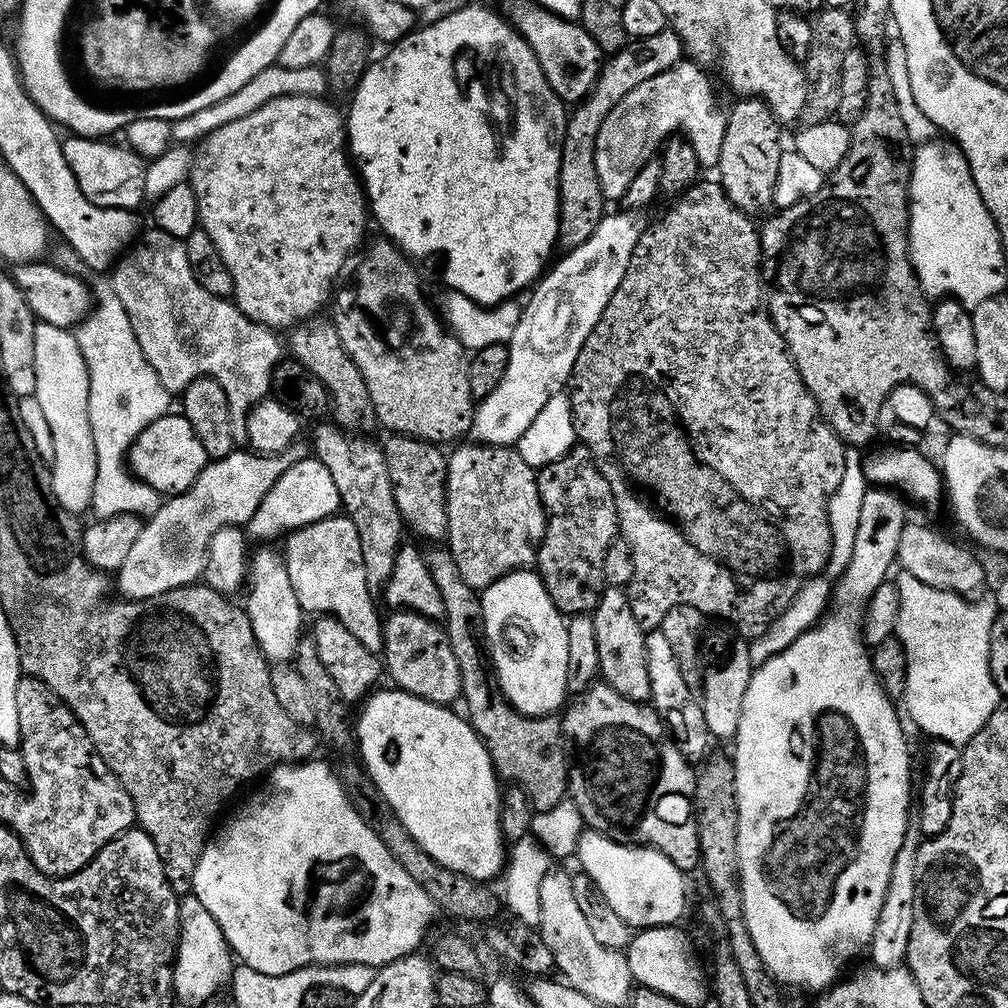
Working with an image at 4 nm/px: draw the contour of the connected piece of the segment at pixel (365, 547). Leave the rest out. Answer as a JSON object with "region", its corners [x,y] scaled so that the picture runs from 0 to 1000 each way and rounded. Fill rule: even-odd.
{"region":[[[324,419],[325,421],[317,421],[313,425],[313,431],[312,433],[312,438],[310,438],[310,444],[312,447],[312,452],[313,455],[317,456],[320,462],[327,468],[329,474],[331,474],[331,479],[335,484],[335,490],[337,491],[337,499],[339,501],[340,507],[344,510],[346,514],[351,518],[351,522],[355,526],[355,534],[357,535],[357,546],[356,555],[359,557],[359,571],[363,576],[364,582],[366,584],[377,585],[380,584],[381,580],[385,578],[385,572],[389,570],[389,563],[391,562],[391,554],[393,553],[393,547],[399,542],[399,535],[397,536],[397,531],[403,528],[403,521],[397,514],[397,507],[393,501],[393,486],[391,483],[391,474],[385,469],[385,456],[381,453],[381,445],[376,439],[372,440],[371,438],[365,437],[369,435],[362,435],[357,431],[346,431],[341,428],[340,425],[334,423],[332,420]]]}

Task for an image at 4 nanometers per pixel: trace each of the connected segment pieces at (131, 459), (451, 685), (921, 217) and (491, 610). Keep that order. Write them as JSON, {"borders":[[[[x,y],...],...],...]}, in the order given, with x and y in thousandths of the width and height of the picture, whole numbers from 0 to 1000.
{"borders":[[[[164,411],[158,413],[137,435],[125,453],[132,472],[148,480],[153,487],[160,490],[174,490],[185,487],[197,468],[207,460],[206,451],[188,419],[182,411]]],[[[389,605],[386,611],[380,612],[381,646],[379,655],[385,662],[385,671],[390,675],[394,684],[400,685],[428,698],[439,698],[448,700],[457,693],[456,669],[458,660],[452,656],[453,644],[444,635],[443,626],[436,618],[424,615],[417,605]]],[[[926,137],[919,139],[906,150],[905,172],[901,182],[901,252],[905,256],[905,266],[913,278],[917,293],[922,296],[928,296],[928,294],[933,294],[929,296],[943,296],[947,301],[954,302],[957,306],[963,308],[970,305],[974,300],[978,300],[978,296],[986,296],[997,289],[996,254],[998,254],[998,248],[992,239],[992,229],[978,204],[978,200],[974,200],[974,196],[970,192],[970,185],[966,185],[966,177],[956,156],[956,150],[953,149],[951,143],[943,138]]],[[[513,565],[510,567],[503,567],[500,571],[496,571],[489,576],[487,580],[479,584],[475,588],[476,592],[476,615],[478,616],[478,623],[480,619],[480,631],[484,634],[484,643],[488,646],[488,661],[486,663],[489,667],[492,666],[492,675],[490,671],[490,679],[494,684],[496,682],[495,689],[511,705],[515,706],[517,710],[546,710],[557,705],[558,699],[561,697],[562,689],[564,686],[563,682],[563,625],[562,622],[561,612],[558,610],[557,604],[550,601],[550,597],[546,593],[546,589],[540,584],[540,579],[536,576],[536,568],[532,565]]]]}

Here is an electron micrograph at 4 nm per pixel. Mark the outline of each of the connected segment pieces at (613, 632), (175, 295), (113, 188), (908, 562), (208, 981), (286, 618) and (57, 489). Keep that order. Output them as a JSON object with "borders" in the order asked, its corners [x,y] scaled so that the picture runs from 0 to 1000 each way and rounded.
{"borders":[[[[615,581],[600,582],[591,606],[586,608],[589,617],[589,633],[593,637],[594,670],[597,672],[598,678],[606,681],[613,688],[626,694],[643,696],[646,695],[647,686],[645,685],[645,669],[643,668],[643,646],[639,640],[641,627],[640,624],[635,624],[635,619],[631,616],[630,609],[627,608],[629,599],[624,588],[620,584],[618,587],[616,583]]],[[[156,226],[142,229],[137,239],[115,260],[109,272],[109,281],[129,315],[143,354],[168,391],[182,390],[187,380],[196,374],[208,374],[220,383],[231,414],[241,414],[251,401],[258,400],[267,392],[271,367],[280,355],[279,338],[277,341],[275,332],[269,326],[240,312],[231,299],[208,292],[196,280],[185,254],[182,238]]],[[[68,134],[62,142],[62,153],[65,153],[65,161],[69,169],[73,169],[73,177],[77,177],[77,185],[89,200],[102,206],[138,207],[143,193],[144,160],[136,151],[126,145],[118,147],[103,137]]],[[[905,519],[898,521],[889,553],[890,561],[893,560],[901,571],[911,573],[917,580],[945,586],[953,591],[964,591],[976,575],[975,562],[964,555],[958,545],[951,544],[942,535],[921,522]]],[[[189,887],[179,893],[179,935],[171,962],[171,979],[176,993],[183,996],[202,996],[218,979],[230,971],[232,949],[222,925],[212,915],[208,903]]],[[[270,546],[253,547],[247,557],[247,581],[242,603],[248,613],[253,635],[257,637],[258,646],[269,658],[287,658],[293,652],[295,641],[300,635],[298,627],[302,604],[288,580],[286,563],[281,553]]],[[[37,320],[34,327],[35,395],[54,435],[54,454],[50,457],[52,489],[64,508],[86,509],[91,503],[97,454],[87,410],[87,364],[74,332],[68,326]]]]}

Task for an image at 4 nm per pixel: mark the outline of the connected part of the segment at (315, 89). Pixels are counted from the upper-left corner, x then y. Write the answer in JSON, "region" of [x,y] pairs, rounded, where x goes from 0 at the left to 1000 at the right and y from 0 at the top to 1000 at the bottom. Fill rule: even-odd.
{"region":[[[273,63],[265,66],[264,69],[257,70],[252,77],[244,81],[244,84],[234,89],[232,93],[228,93],[226,97],[222,97],[220,101],[214,101],[210,105],[186,114],[185,117],[172,120],[171,135],[176,142],[190,143],[202,138],[216,125],[251,112],[252,109],[256,109],[257,105],[263,104],[264,101],[270,100],[273,96],[318,95],[322,94],[325,88],[324,70],[316,64],[286,68]]]}

